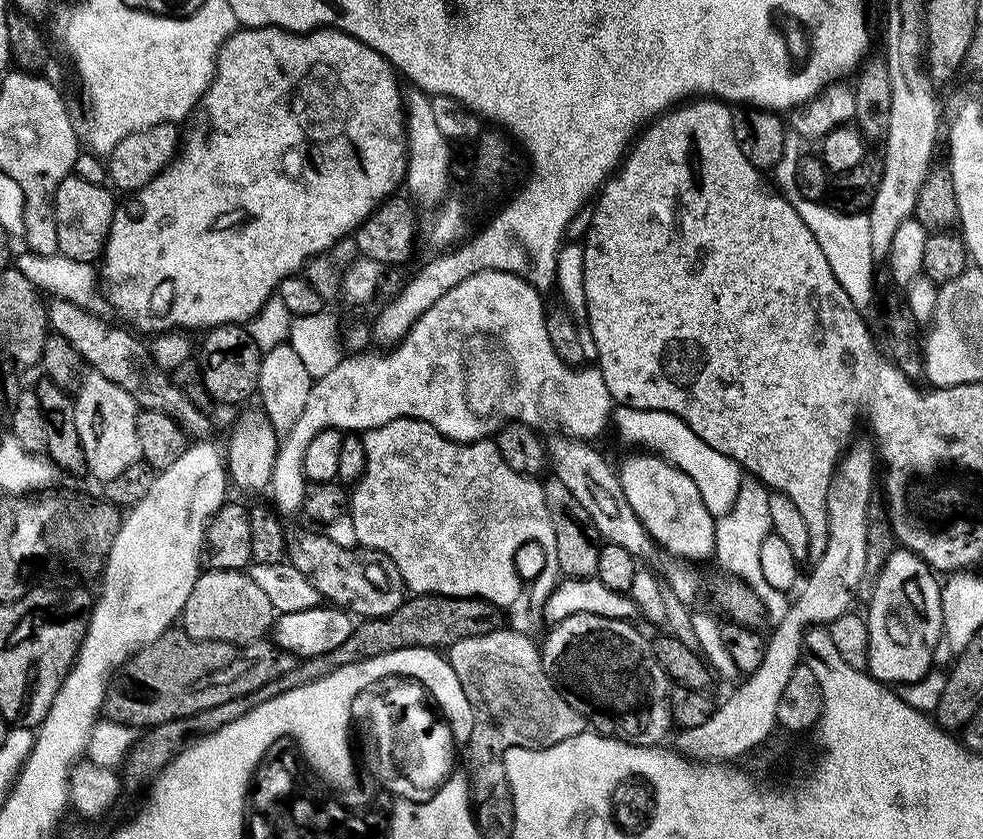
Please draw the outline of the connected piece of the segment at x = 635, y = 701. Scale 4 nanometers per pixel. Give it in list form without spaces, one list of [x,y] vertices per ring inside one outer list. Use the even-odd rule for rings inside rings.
[[[570,614],[570,618],[553,624],[547,629],[548,637],[545,638],[544,644],[542,640],[540,657],[542,658],[542,666],[546,670],[546,674],[552,679],[552,685],[562,694],[562,698],[566,698],[566,702],[570,702],[570,706],[574,706],[574,710],[578,710],[584,715],[585,721],[592,723],[593,720],[597,724],[593,725],[598,729],[600,735],[615,736],[617,740],[625,740],[630,744],[637,744],[638,746],[656,746],[663,741],[660,739],[667,734],[668,728],[671,729],[673,727],[672,707],[668,705],[670,681],[662,670],[662,666],[658,666],[658,662],[654,658],[649,637],[644,637],[634,625],[635,623],[627,620],[602,618],[602,614]]]

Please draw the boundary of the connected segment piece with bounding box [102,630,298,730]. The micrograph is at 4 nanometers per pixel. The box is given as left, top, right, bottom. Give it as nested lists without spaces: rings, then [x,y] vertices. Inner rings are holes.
[[[169,630],[145,648],[138,649],[123,666],[116,669],[112,679],[108,681],[102,712],[107,719],[116,723],[128,724],[137,730],[147,730],[174,718],[186,718],[190,714],[210,710],[210,706],[230,702],[230,698],[250,694],[258,690],[258,686],[274,682],[274,678],[286,674],[286,670],[294,670],[296,663],[297,657],[290,652],[283,652],[268,638],[238,645],[217,640],[195,640],[182,630]]]

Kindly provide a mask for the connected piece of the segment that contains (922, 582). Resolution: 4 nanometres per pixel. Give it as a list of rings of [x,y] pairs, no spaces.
[[[895,550],[879,566],[880,577],[874,580],[868,612],[868,666],[867,671],[882,684],[916,684],[932,668],[932,651],[942,644],[944,631],[943,604],[940,601],[941,581],[920,556],[907,550]]]

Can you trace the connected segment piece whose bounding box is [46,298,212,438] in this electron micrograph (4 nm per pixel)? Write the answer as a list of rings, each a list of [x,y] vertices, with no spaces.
[[[52,298],[47,301],[49,329],[55,335],[66,338],[74,350],[78,350],[81,361],[91,368],[91,371],[102,374],[102,378],[110,378],[122,390],[126,390],[134,398],[137,409],[158,410],[166,414],[166,418],[174,418],[185,434],[192,438],[204,438],[209,435],[212,424],[208,421],[208,412],[194,406],[182,390],[172,381],[171,375],[164,372],[152,360],[152,354],[147,343],[144,344],[131,336],[122,328],[107,324],[104,318],[93,312],[80,308],[74,302]]]

